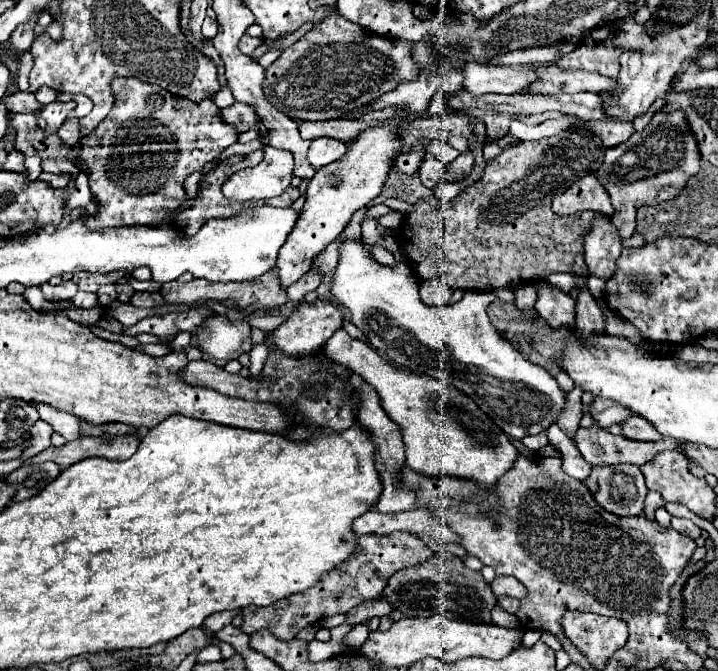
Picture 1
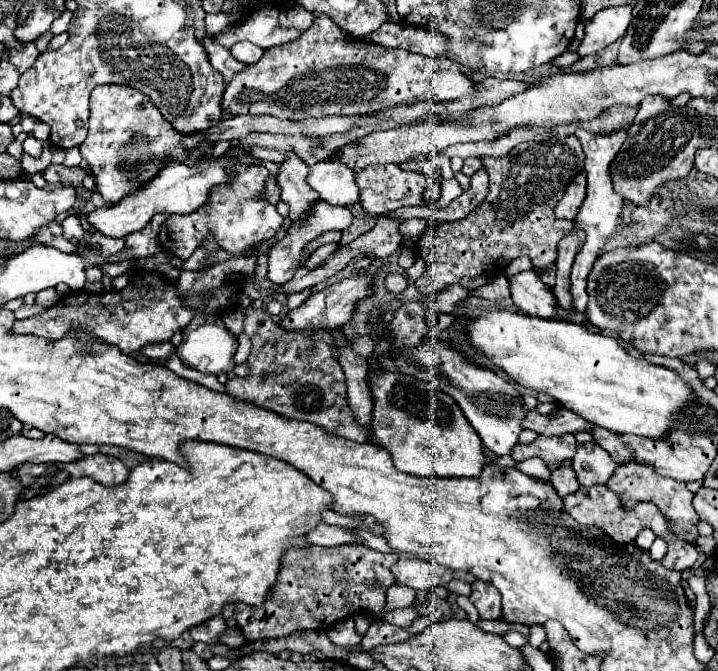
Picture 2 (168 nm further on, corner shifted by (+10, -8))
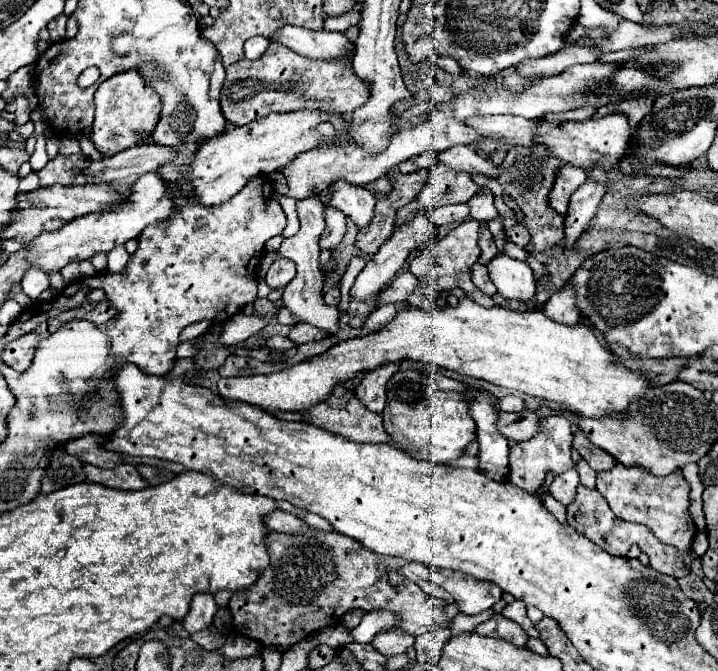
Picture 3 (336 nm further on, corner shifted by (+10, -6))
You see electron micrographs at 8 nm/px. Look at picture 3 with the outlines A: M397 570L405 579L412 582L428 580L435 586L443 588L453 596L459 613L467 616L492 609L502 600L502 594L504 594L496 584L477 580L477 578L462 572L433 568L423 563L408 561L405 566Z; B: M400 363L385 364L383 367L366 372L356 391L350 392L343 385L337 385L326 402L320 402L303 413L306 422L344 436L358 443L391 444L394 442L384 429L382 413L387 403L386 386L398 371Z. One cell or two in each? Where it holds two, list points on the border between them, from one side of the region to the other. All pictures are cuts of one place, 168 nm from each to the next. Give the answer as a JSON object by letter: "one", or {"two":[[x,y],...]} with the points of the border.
{"A":"one","B":{"two":[[354,393],[367,409],[381,415]]}}

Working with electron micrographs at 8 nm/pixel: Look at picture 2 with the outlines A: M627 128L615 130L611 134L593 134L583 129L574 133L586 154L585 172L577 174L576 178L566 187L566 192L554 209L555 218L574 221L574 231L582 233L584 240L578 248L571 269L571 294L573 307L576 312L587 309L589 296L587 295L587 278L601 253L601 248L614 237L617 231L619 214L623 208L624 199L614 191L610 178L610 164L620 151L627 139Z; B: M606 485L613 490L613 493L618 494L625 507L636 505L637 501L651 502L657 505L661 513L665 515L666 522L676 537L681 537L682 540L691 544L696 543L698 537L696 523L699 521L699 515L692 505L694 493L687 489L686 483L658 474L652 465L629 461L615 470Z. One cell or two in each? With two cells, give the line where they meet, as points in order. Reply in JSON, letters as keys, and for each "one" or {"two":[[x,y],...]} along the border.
{"A":{"two":[[585,172],[585,196],[573,218],[574,220]]},"B":"one"}

